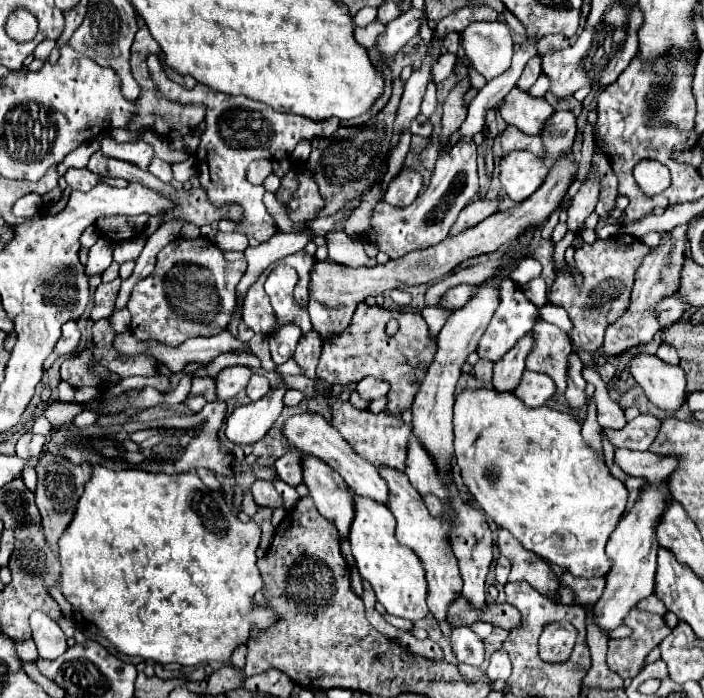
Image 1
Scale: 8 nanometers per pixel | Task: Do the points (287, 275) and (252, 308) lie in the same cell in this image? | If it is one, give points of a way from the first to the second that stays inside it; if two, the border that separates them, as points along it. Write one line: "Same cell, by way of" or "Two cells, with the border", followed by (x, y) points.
Two cells, with the border (271, 268), (269, 275), (267, 275), (264, 288), (268, 297), (270, 297), (271, 305), (275, 310), (279, 327)

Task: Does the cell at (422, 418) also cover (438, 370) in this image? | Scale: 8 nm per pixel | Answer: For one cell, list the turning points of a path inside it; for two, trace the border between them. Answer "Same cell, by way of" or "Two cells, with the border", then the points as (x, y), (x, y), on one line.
Same cell, by way of (432, 393)

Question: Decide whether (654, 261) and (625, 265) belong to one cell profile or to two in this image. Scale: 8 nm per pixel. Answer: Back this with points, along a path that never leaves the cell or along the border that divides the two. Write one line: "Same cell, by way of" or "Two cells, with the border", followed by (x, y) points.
Two cells, with the border (603, 342), (607, 327), (610, 327), (627, 311), (635, 282), (636, 268), (643, 262), (644, 256), (647, 255), (650, 248)

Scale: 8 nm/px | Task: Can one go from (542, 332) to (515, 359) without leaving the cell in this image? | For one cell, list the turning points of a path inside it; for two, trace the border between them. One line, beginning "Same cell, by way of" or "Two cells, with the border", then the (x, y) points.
Two cells, with the border (525, 370), (528, 352), (531, 352), (532, 344), (534, 344), (532, 333), (530, 332)

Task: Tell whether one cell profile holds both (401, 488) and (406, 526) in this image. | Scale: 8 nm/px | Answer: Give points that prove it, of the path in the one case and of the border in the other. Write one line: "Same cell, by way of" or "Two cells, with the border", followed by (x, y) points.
Same cell, by way of (402, 507)

